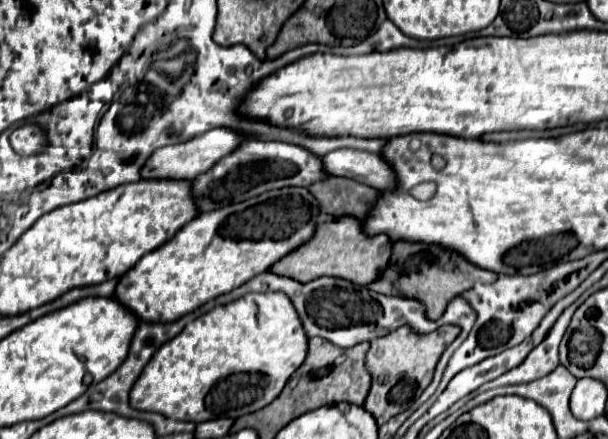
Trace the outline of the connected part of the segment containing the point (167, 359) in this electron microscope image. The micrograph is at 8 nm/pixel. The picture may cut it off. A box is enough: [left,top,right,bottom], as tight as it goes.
[130,293,308,421]

